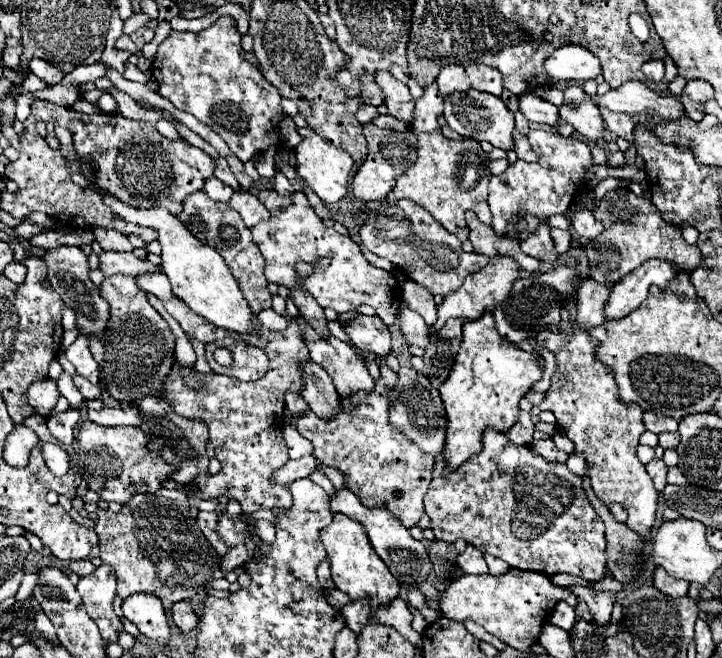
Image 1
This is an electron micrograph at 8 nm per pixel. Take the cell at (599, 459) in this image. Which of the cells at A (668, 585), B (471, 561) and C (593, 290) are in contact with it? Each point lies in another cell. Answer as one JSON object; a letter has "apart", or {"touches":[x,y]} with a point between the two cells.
{"A":"apart","B":"apart","C":{"touches":[580,330]}}

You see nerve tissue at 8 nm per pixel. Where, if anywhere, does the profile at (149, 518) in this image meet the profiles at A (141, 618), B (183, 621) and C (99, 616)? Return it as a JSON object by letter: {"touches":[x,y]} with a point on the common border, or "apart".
{"A":{"touches":[151,594]},"B":{"touches":[176,602]},"C":{"touches":[115,575]}}

